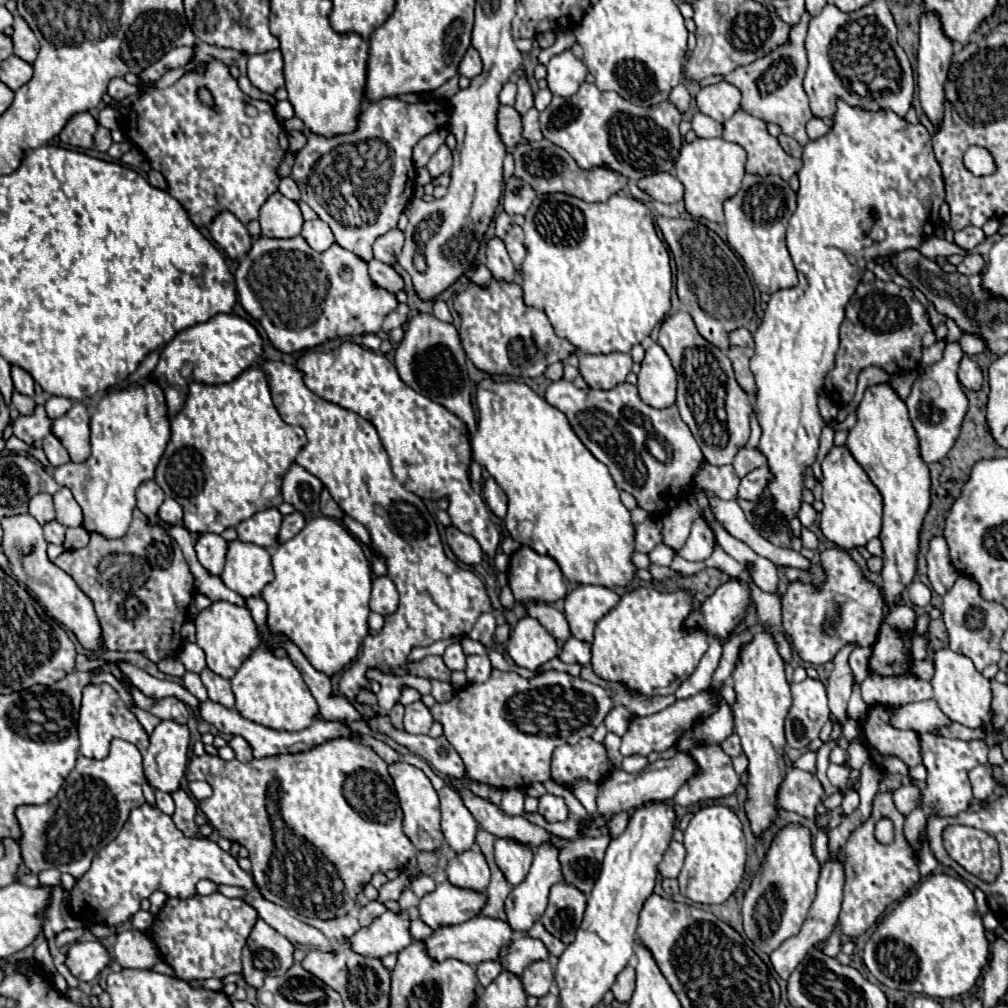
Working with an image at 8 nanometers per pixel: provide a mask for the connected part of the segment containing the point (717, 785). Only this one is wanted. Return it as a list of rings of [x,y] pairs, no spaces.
[[[696,746],[690,750],[694,760],[700,764],[700,774],[690,778],[678,794],[672,798],[674,804],[690,806],[700,800],[714,800],[730,796],[740,784],[738,774],[732,768],[732,760],[720,746]]]

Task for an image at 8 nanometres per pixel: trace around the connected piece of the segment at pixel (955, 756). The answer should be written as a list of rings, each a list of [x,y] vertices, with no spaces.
[[[920,734],[924,766],[928,768],[928,788],[922,790],[922,806],[906,816],[904,834],[908,840],[916,842],[926,832],[926,820],[930,814],[954,816],[968,808],[972,800],[972,788],[968,782],[968,772],[978,765],[988,762],[988,744],[984,740],[952,740],[940,734]]]

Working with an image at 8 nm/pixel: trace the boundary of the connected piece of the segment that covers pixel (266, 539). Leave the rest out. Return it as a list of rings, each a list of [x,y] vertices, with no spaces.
[[[278,508],[262,510],[262,512],[254,514],[252,518],[238,524],[238,528],[236,528],[238,538],[242,542],[252,542],[252,544],[258,544],[262,548],[270,548],[278,542],[282,518],[284,516],[278,512]]]

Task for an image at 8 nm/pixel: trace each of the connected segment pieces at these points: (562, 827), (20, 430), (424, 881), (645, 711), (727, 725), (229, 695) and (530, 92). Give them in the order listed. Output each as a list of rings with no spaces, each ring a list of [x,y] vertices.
[[[522,814],[522,816],[524,816],[524,818],[530,818],[530,822],[542,826],[542,828],[546,828],[546,830],[550,830],[552,834],[558,834],[560,838],[580,838],[580,836],[582,836],[582,830],[580,830],[580,826],[578,826],[578,820],[568,818],[568,820],[564,820],[564,822],[554,822],[554,824],[550,824],[550,822],[542,820],[540,814]]]
[[[36,404],[32,414],[18,416],[14,422],[14,436],[18,436],[26,444],[42,440],[46,434],[50,434],[50,430],[52,430],[52,418],[46,414],[42,404]]]
[[[420,874],[418,878],[414,878],[414,882],[410,882],[410,884],[412,884],[412,890],[416,892],[416,896],[418,896],[418,898],[422,898],[424,894],[428,894],[428,892],[432,892],[432,890],[436,888],[434,878],[424,876],[424,874]]]
[[[622,690],[622,694],[612,694],[612,698],[622,702],[634,716],[656,714],[656,712],[664,710],[666,706],[670,706],[676,700],[674,696],[666,696],[666,698],[630,698],[630,694],[626,694],[626,690]]]
[[[718,698],[718,710],[710,718],[698,722],[692,732],[700,744],[720,744],[722,740],[726,740],[734,732],[730,706],[722,698]]]
[[[202,670],[202,674],[200,674],[200,678],[202,678],[202,684],[206,686],[206,690],[208,690],[208,698],[212,700],[212,702],[218,702],[218,704],[222,704],[222,706],[226,706],[226,708],[234,708],[234,692],[232,692],[232,688],[230,688],[230,680],[224,680],[222,676],[218,676],[218,674],[214,674],[212,670]]]
[[[522,74],[522,76],[516,80],[516,84],[518,84],[518,94],[516,94],[516,104],[514,104],[514,108],[516,108],[520,114],[526,114],[528,108],[532,108],[532,104],[534,104],[534,88],[530,86],[526,74]]]

